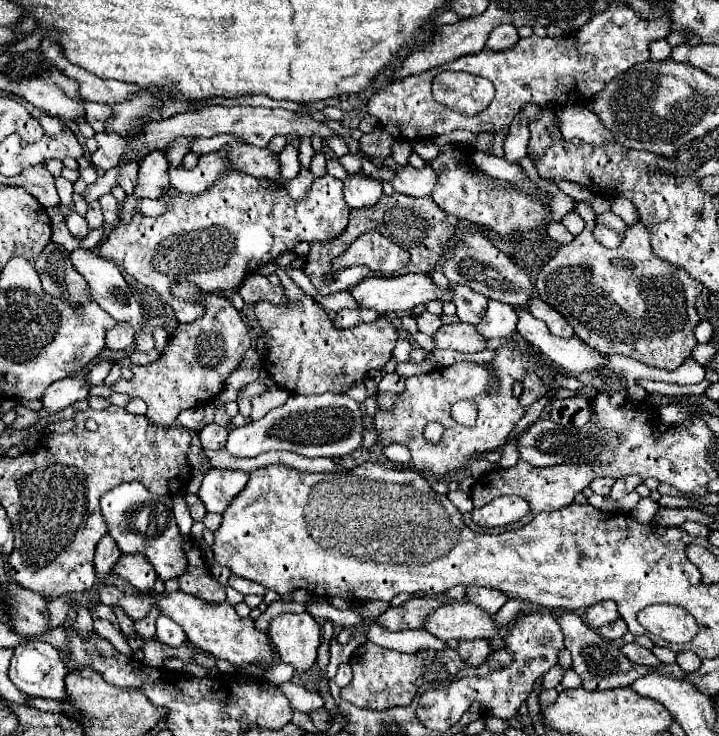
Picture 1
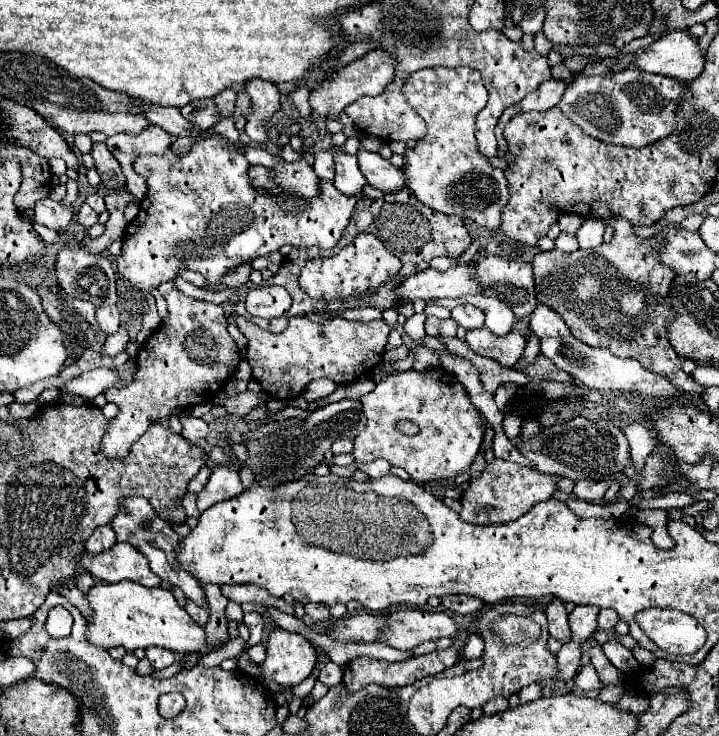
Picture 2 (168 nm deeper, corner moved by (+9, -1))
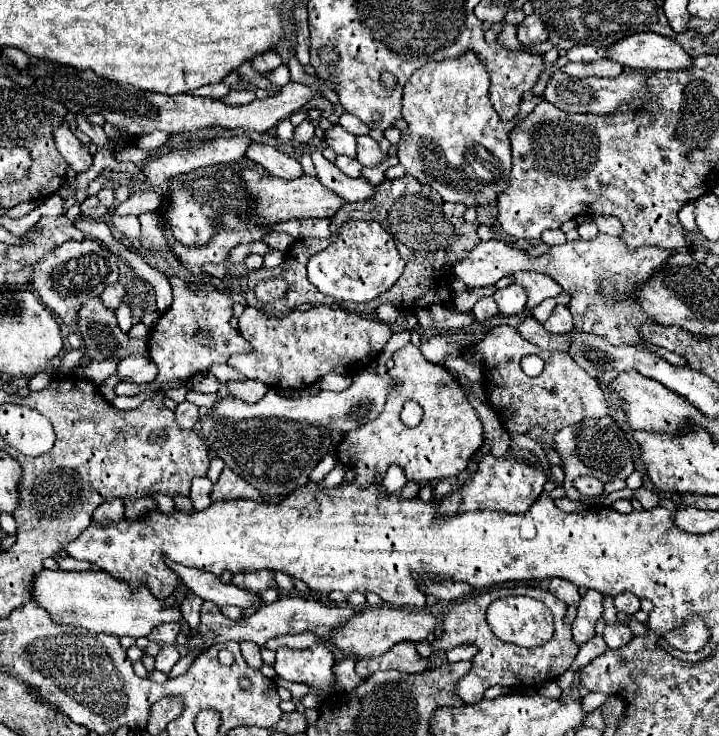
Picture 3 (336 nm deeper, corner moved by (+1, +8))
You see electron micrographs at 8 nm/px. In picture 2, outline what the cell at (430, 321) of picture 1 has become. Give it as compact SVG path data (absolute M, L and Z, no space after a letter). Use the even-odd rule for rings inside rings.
M429 315L425 321L425 333L431 337L455 337L457 323L453 319L439 319Z

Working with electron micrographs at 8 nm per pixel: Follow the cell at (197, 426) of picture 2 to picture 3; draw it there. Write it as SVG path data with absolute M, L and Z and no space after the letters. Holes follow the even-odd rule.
M181 402L177 404L177 412L175 412L177 424L181 428L197 428L199 426L199 408L193 406L191 402Z

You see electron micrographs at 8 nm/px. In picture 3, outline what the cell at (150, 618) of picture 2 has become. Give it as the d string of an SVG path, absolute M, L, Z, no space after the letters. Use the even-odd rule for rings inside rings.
M41 570L33 582L33 600L43 606L55 624L73 624L87 628L91 632L105 632L113 636L131 636L141 638L163 622L179 622L181 610L165 606L163 600L157 600L145 586L137 592L105 574L103 570L89 572L65 572L65 570Z

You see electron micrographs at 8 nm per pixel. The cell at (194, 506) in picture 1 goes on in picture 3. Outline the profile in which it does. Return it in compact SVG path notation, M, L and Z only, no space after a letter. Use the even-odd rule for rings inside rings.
M193 478L191 482L191 490L189 490L189 498L193 502L195 510L205 510L207 506L211 506L211 482L209 478Z

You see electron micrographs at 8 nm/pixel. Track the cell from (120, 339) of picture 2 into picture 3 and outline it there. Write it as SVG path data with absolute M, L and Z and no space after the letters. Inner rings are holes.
M121 302L119 308L115 310L115 316L117 316L117 322L123 328L123 332L129 332L129 328L131 328L131 310L129 310L129 306Z

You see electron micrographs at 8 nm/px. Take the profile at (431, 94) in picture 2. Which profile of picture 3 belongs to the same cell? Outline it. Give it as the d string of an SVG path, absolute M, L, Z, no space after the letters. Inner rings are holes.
M467 52L457 60L429 62L407 80L403 90L401 104L407 130L403 130L397 144L399 162L407 174L437 190L445 202L495 204L499 190L509 184L509 132L543 99L542 94L534 100L523 100L519 114L509 122L501 122L491 108L489 74L475 54Z

